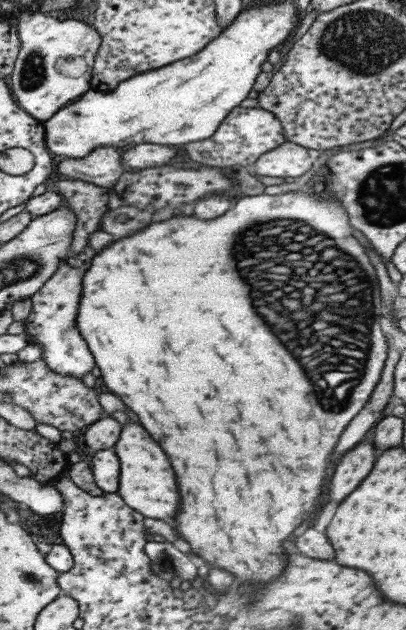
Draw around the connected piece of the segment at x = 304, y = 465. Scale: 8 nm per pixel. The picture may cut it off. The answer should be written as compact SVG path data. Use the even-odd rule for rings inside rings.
M318 177L314 184L306 183L296 192L240 198L232 210L228 209L226 214L214 220L174 216L162 224L160 222L148 224L146 230L142 228L130 238L128 236L120 240L114 238L114 244L106 246L102 252L96 252L82 280L82 298L79 297L80 304L75 318L78 334L87 344L107 390L130 408L134 416L138 416L142 428L164 450L176 474L176 486L180 490L182 506L176 512L176 522L174 524L170 522L170 525L173 526L178 537L188 543L190 552L194 552L198 558L202 558L204 562L216 568L230 570L230 574L234 574L234 580L238 584L264 584L276 578L276 574L284 570L286 552L282 544L288 538L292 538L292 532L302 522L302 514L304 512L310 514L318 508L318 500L324 484L326 460L344 426L350 422L350 418L354 418L354 414L362 408L374 390L387 357L387 342L383 331L380 332L378 328L378 320L380 314L384 316L384 309L381 297L378 298L380 295L374 268L364 253L365 248L352 235L353 228L350 226L342 203L325 191L328 189L328 185L325 184L327 184L325 178ZM294 238L304 238L304 240L298 242ZM332 386L337 386L333 394L326 394L326 390L330 390Z

